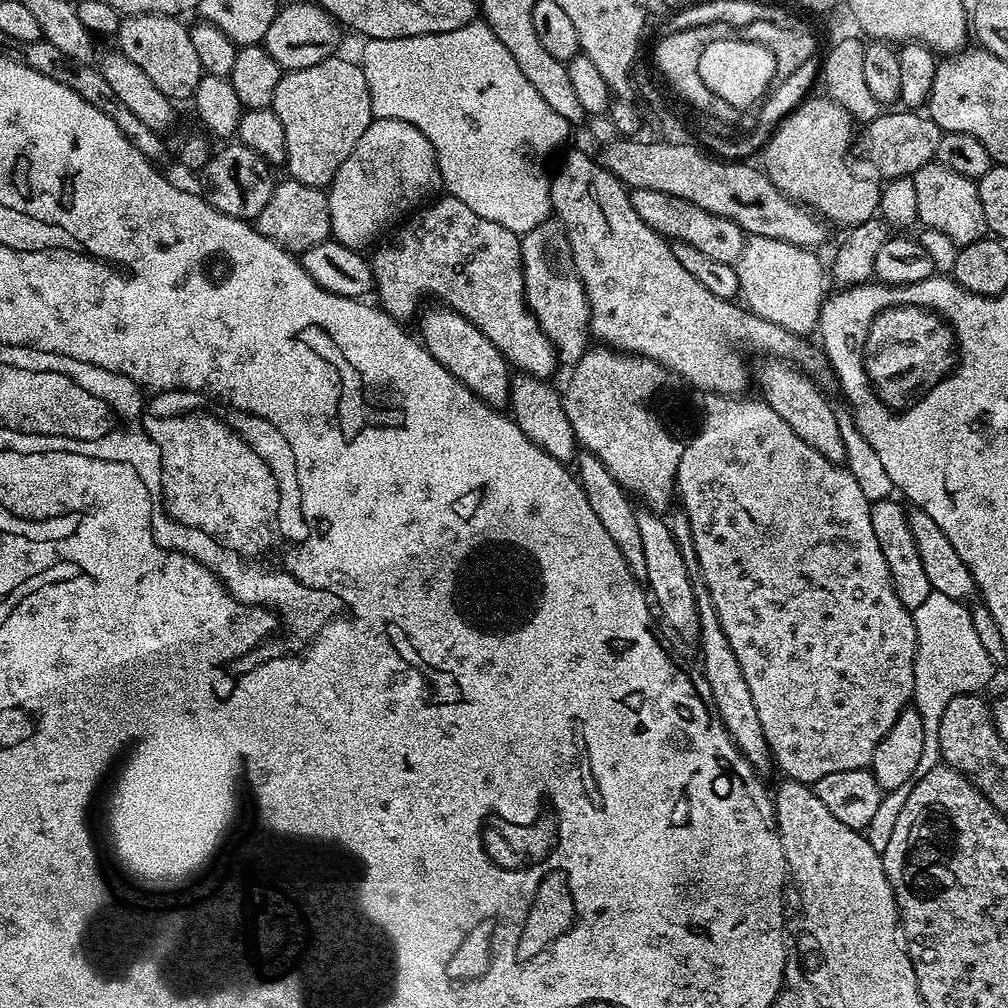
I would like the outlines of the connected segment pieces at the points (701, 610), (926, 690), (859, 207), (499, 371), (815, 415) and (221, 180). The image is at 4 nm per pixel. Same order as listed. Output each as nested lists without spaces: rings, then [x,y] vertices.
[[[683,510],[674,512],[667,517],[668,529],[674,534],[674,542],[678,542],[678,550],[682,550],[686,571],[693,581],[694,602],[698,604],[698,622],[700,623],[698,645],[700,644],[700,652],[704,655],[704,680],[708,683],[707,695],[710,697],[711,707],[718,719],[724,723],[724,729],[728,731],[730,738],[736,744],[736,749],[744,755],[746,762],[750,762],[757,773],[764,774],[768,767],[770,769],[773,767],[774,761],[770,746],[766,742],[766,734],[762,734],[762,722],[758,722],[758,710],[754,707],[750,686],[746,686],[746,674],[742,674],[742,666],[738,666],[738,657],[730,647],[726,630],[722,630],[722,622],[718,622],[718,612],[714,610],[714,600],[710,598],[710,590],[701,579],[700,563],[698,554],[694,550],[694,538],[688,515]]]
[[[935,594],[926,598],[922,606],[911,609],[912,621],[916,627],[916,657],[914,658],[914,686],[912,700],[916,713],[922,718],[922,726],[926,730],[926,742],[922,746],[922,759],[918,762],[917,777],[930,774],[934,766],[942,763],[940,759],[940,747],[938,746],[938,722],[942,713],[946,711],[946,705],[950,698],[965,694],[976,694],[992,680],[992,675],[998,672],[997,665],[993,664],[990,654],[982,647],[977,632],[972,625],[971,611],[961,601]]]
[[[812,99],[797,104],[776,125],[762,149],[762,171],[782,194],[815,210],[829,225],[841,224],[849,230],[879,213],[881,185],[871,175],[859,176],[848,161],[854,117],[832,100]]]
[[[447,306],[440,308],[423,309],[420,320],[419,339],[422,341],[424,349],[434,357],[450,374],[457,376],[472,393],[482,402],[486,402],[492,408],[501,410],[509,407],[509,392],[511,390],[512,379],[510,377],[510,365],[505,360],[504,355],[462,314],[458,314]]]
[[[776,358],[768,363],[772,364],[766,365],[760,372],[759,395],[764,403],[771,406],[774,414],[778,414],[778,418],[782,418],[782,422],[786,422],[786,426],[790,426],[790,430],[794,430],[794,434],[798,434],[798,438],[806,442],[806,446],[814,446],[814,450],[818,450],[822,458],[843,461],[843,456],[848,452],[844,445],[844,432],[840,429],[840,420],[836,417],[835,410],[828,405],[827,398],[808,377],[792,365],[795,363],[784,358]]]
[[[228,142],[225,148],[220,148],[211,153],[208,161],[205,162],[202,169],[204,175],[204,189],[202,195],[209,204],[213,204],[222,214],[226,214],[235,220],[255,221],[258,214],[262,214],[266,202],[270,202],[270,194],[274,194],[278,183],[277,177],[272,177],[274,172],[273,165],[268,164],[258,154],[254,154],[254,150],[250,150],[246,146],[242,146],[239,142]]]

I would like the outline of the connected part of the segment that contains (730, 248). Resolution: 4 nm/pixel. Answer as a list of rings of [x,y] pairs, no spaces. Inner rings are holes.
[[[645,188],[631,189],[632,205],[638,212],[638,218],[646,222],[657,234],[672,242],[689,244],[714,262],[735,265],[736,259],[742,254],[746,233],[730,218],[722,218],[718,214],[710,214],[690,202],[686,202],[677,196],[662,194],[658,190],[646,190]]]

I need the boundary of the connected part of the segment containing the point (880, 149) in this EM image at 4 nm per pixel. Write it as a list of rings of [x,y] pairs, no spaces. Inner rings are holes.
[[[916,110],[881,111],[878,118],[863,125],[864,152],[870,163],[876,167],[875,175],[884,176],[885,181],[897,180],[900,176],[912,176],[922,166],[933,163],[942,135],[938,127],[927,114]]]

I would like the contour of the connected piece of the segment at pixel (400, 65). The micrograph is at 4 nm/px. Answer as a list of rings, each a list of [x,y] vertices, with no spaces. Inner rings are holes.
[[[477,18],[449,32],[410,38],[365,39],[363,43],[358,63],[370,86],[373,117],[410,122],[426,134],[430,146],[434,146],[440,179],[443,187],[448,187],[445,188],[447,195],[466,202],[474,214],[482,214],[482,218],[490,218],[490,222],[498,222],[498,226],[506,226],[506,230],[517,234],[534,230],[534,226],[549,219],[552,212],[548,189],[550,172],[544,169],[544,163],[567,138],[570,125],[543,100],[534,86],[530,86],[510,50],[498,42],[494,30],[490,30],[483,19]]]

